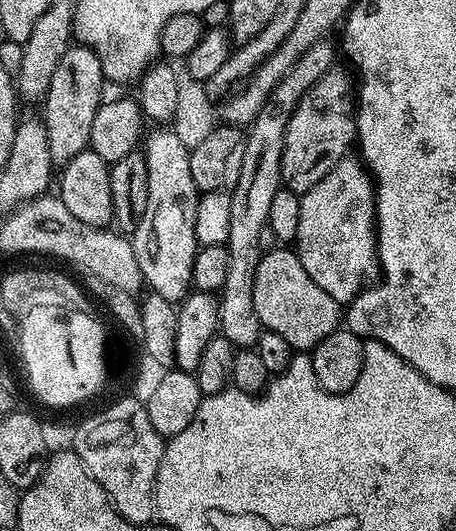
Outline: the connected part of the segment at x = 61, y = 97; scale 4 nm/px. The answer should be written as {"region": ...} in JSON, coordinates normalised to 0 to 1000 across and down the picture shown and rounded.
{"region":[[[173,81],[151,83],[145,104],[136,104],[125,130],[110,149],[110,164],[92,192],[92,226],[101,239],[101,269],[110,269],[110,299],[116,313],[136,315],[162,292],[193,279],[197,239],[206,217],[224,194],[219,173],[232,162],[224,119],[202,92]]]}

